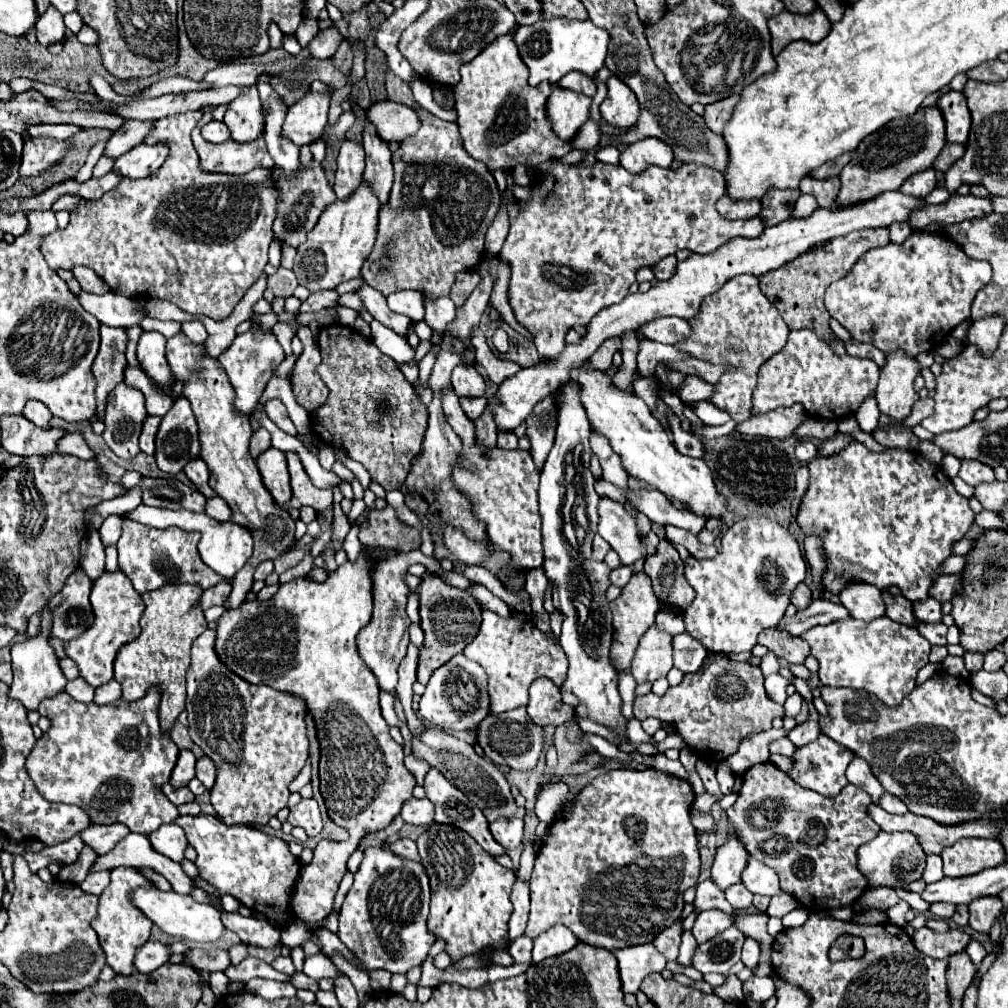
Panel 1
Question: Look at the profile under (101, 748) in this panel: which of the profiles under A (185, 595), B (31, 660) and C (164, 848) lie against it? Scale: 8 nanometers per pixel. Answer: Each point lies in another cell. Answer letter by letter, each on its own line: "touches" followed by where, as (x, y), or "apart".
A: touches (158, 706)
B: touches (49, 698)
C: touches (160, 826)

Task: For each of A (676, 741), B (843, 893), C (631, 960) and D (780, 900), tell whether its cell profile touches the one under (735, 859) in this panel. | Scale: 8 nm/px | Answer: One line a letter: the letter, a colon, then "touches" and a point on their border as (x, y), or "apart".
A: apart
B: touches (739, 839)
C: apart
D: apart

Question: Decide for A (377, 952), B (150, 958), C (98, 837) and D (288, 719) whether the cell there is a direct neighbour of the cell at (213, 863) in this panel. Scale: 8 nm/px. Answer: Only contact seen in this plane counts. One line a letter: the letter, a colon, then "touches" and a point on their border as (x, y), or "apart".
A: apart
B: apart
C: apart
D: touches (233, 825)

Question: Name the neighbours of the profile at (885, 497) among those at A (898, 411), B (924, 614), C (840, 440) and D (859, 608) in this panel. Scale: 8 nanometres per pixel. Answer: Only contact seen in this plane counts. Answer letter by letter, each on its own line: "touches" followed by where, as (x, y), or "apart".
A: apart
B: touches (921, 601)
C: touches (838, 453)
D: touches (861, 582)

